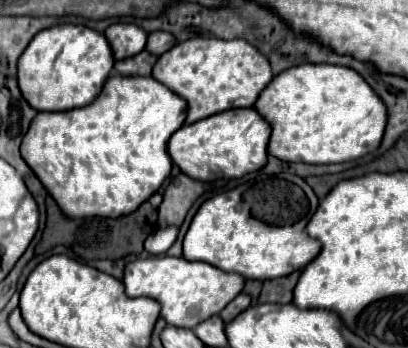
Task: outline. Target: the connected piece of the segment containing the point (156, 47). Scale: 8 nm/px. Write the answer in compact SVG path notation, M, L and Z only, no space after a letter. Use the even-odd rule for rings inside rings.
M151 32L147 36L147 44L145 44L145 50L149 54L155 54L155 56L161 56L163 52L171 50L175 44L175 38L169 34L169 32Z

